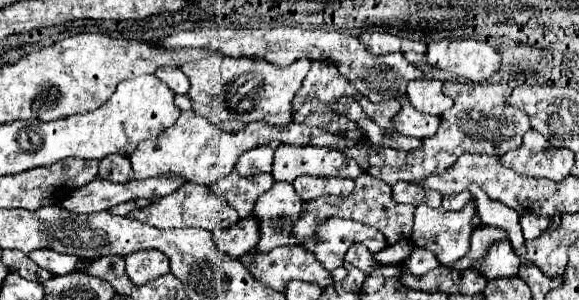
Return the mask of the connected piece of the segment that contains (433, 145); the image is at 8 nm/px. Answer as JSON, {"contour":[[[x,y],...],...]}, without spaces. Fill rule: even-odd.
{"contour":[[[453,84],[453,108],[449,108],[443,116],[441,116],[441,126],[439,132],[433,138],[423,140],[425,146],[421,146],[421,150],[393,150],[393,148],[381,148],[381,146],[369,146],[369,150],[373,150],[373,154],[369,154],[369,174],[383,180],[385,184],[393,186],[399,180],[405,182],[421,182],[433,174],[443,174],[449,166],[453,166],[457,162],[457,158],[465,152],[469,154],[493,154],[493,156],[503,156],[505,152],[519,148],[521,146],[521,138],[523,134],[531,128],[529,126],[529,118],[527,114],[521,114],[517,108],[511,108],[505,100],[511,94],[509,86],[503,84]]]}

